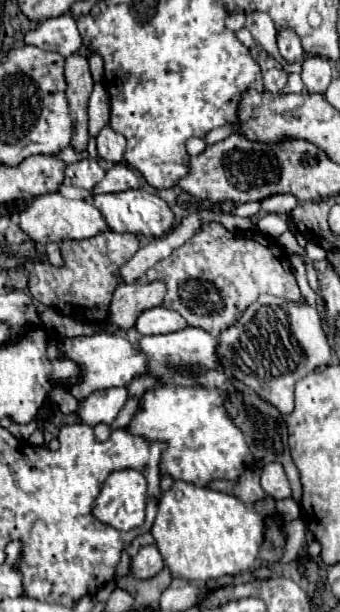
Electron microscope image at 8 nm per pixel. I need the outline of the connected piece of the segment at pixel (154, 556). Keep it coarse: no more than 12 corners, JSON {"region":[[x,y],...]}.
{"region":[[155,545],[141,547],[131,561],[137,579],[149,579],[163,569]]}

